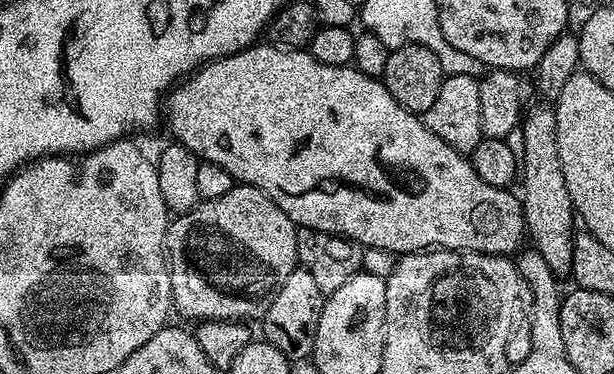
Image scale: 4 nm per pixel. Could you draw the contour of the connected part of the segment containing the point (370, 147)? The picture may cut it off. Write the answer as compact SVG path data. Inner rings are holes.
M257 42L250 48L243 48L241 52L235 52L229 56L220 56L216 60L207 61L203 66L196 69L187 78L181 79L167 93L166 96L166 120L168 116L168 124L172 127L171 139L178 144L184 144L192 153L200 160L209 160L218 166L222 166L222 170L226 170L232 175L233 181L241 184L249 184L258 190L262 190L262 194L266 194L271 200L278 205L282 211L292 219L292 223L302 228L313 228L314 230L322 230L323 232L332 232L335 236L346 236L349 240L356 241L357 244L364 248L381 248L393 254L407 254L410 252L422 252L425 250L451 250L454 252L481 252L487 256L506 256L511 257L513 254L521 251L522 245L526 240L526 229L524 227L524 206L519 195L515 196L515 191L507 188L495 188L490 186L490 182L482 182L482 178L478 178L478 174L474 170L471 159L465 153L454 150L450 146L446 146L446 142L442 142L442 138L438 138L438 134L434 134L434 130L430 130L424 125L423 119L417 113L411 112L403 108L396 101L394 94L390 94L390 90L386 90L383 79L375 76L367 76L362 74L355 66L343 68L342 66L326 66L320 64L318 58L312 56L308 50L289 50L279 47L271 42Z

